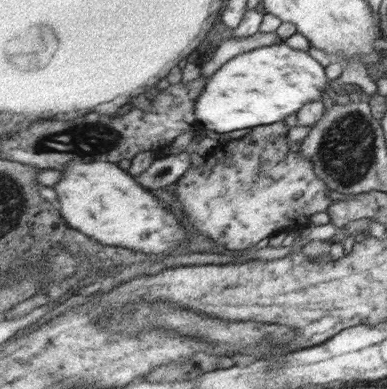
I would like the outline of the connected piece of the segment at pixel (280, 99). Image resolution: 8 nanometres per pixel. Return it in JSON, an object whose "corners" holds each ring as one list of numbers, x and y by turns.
{"corners":[[284,43,271,44,238,54,224,63,193,103,200,128,218,134,282,121,304,105,316,102,326,89,324,67,308,53]]}

